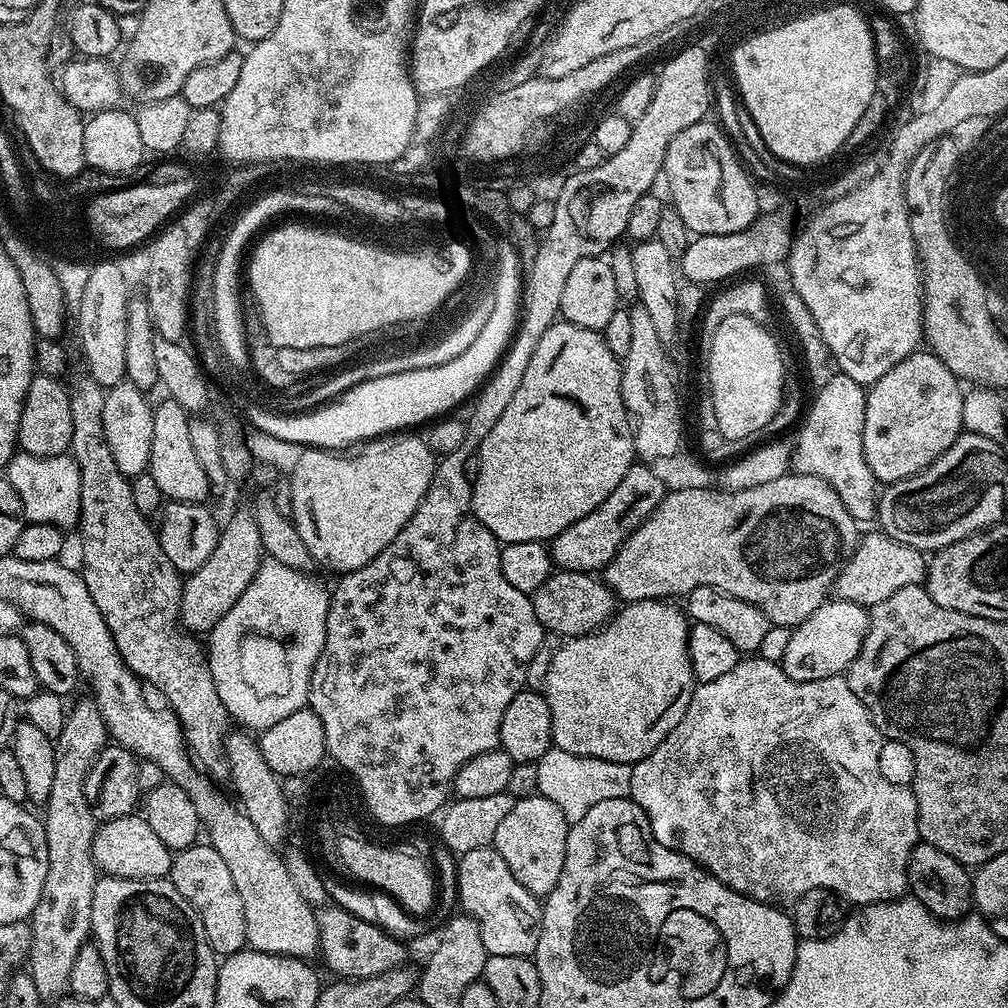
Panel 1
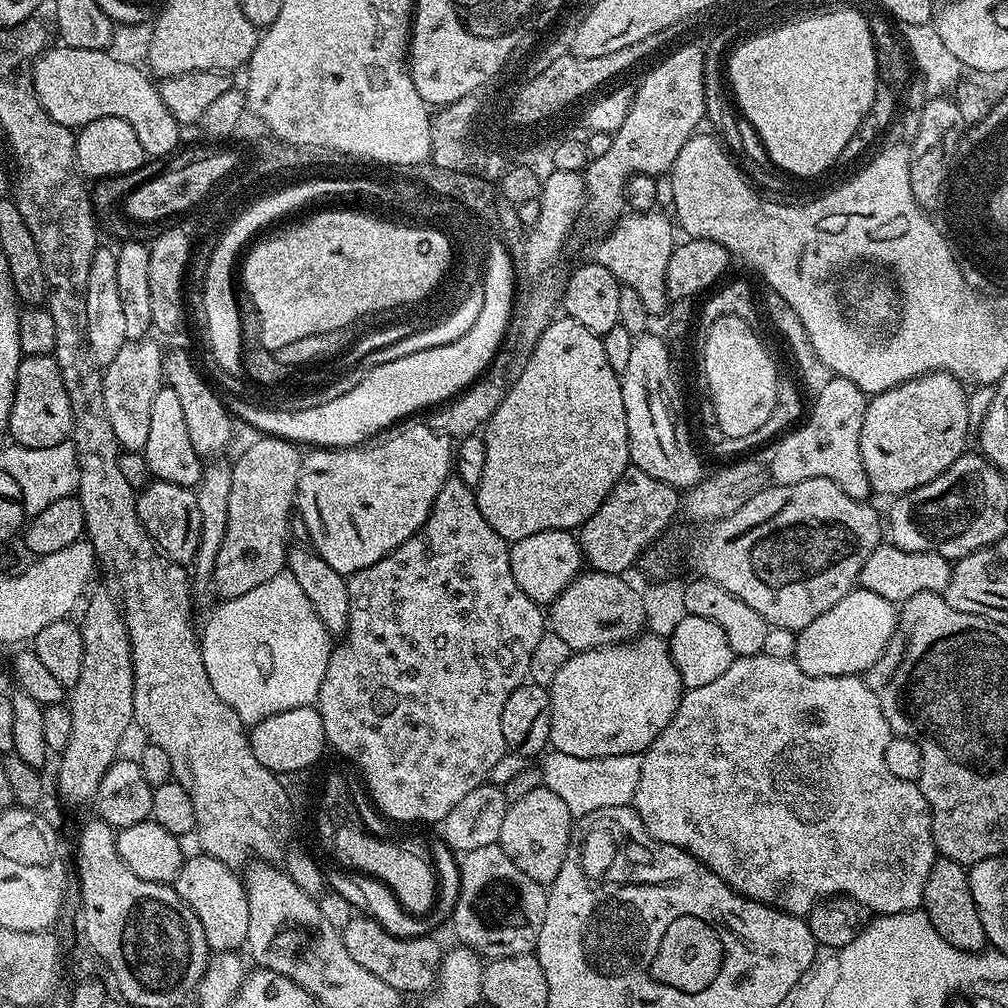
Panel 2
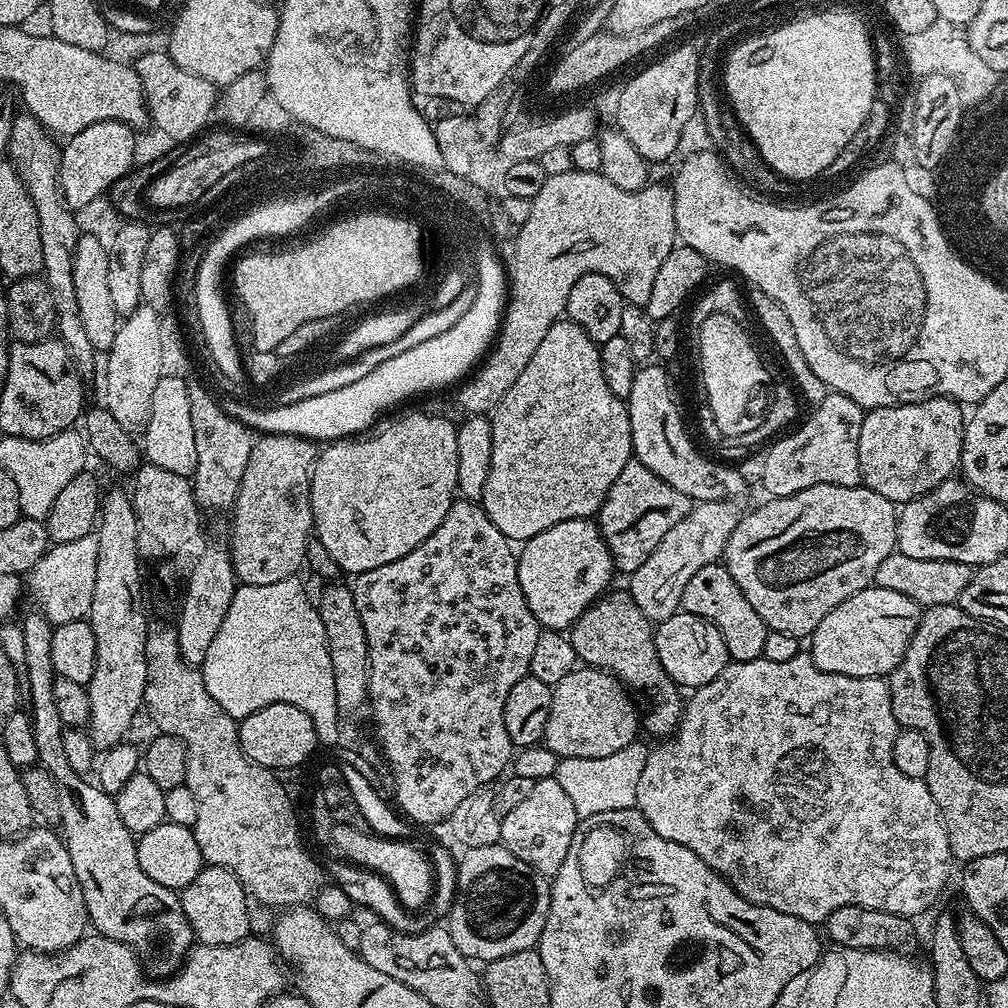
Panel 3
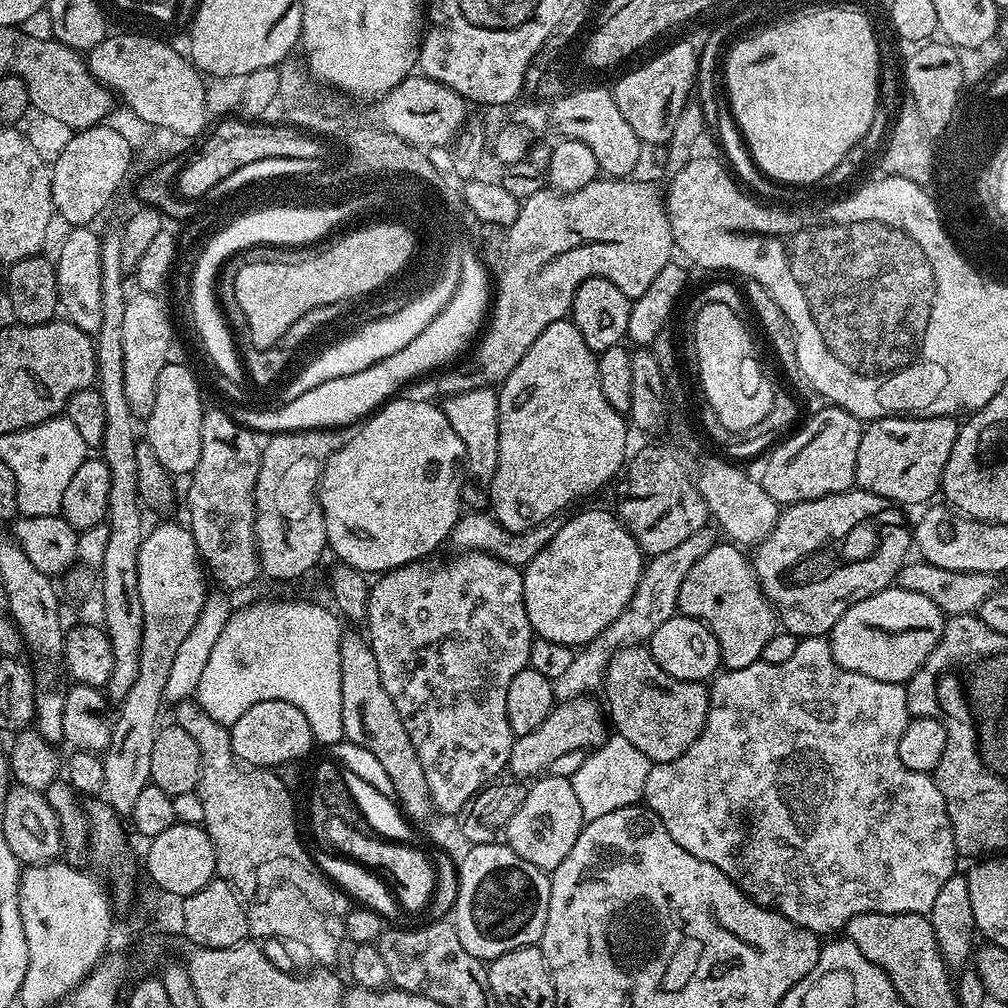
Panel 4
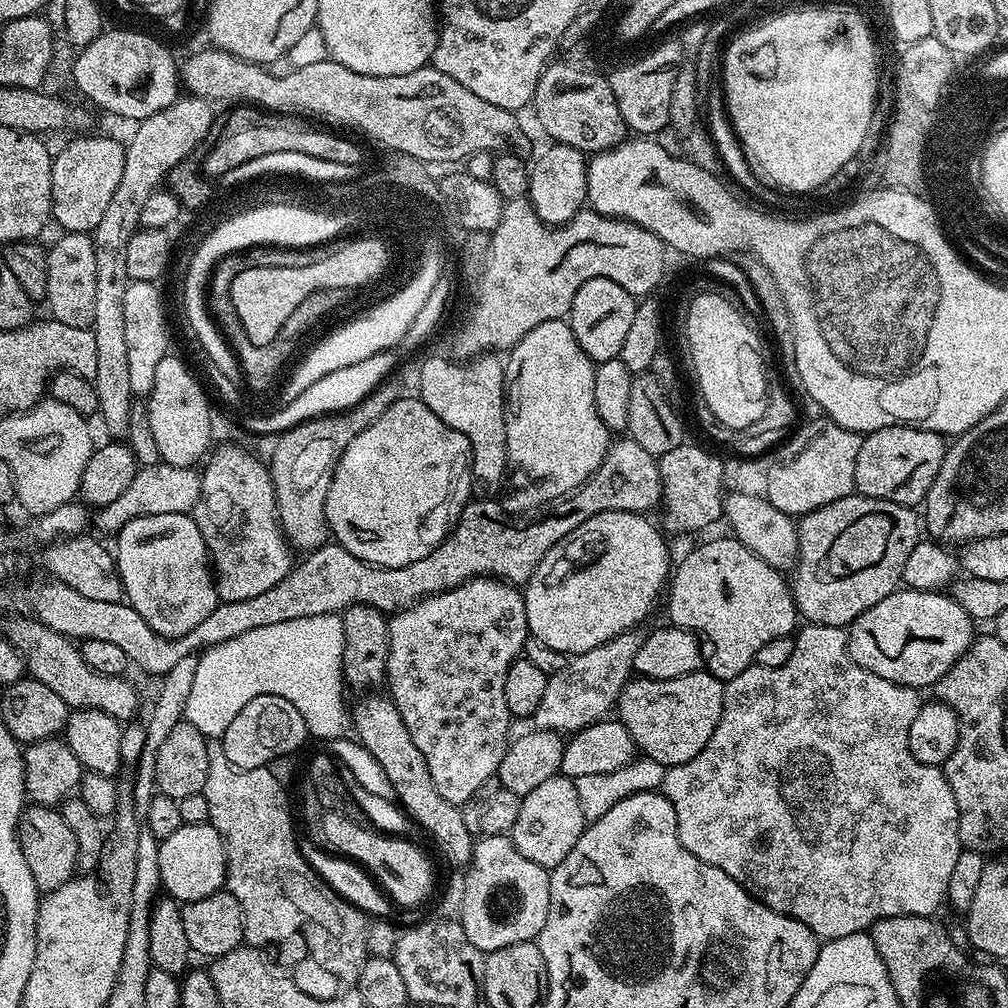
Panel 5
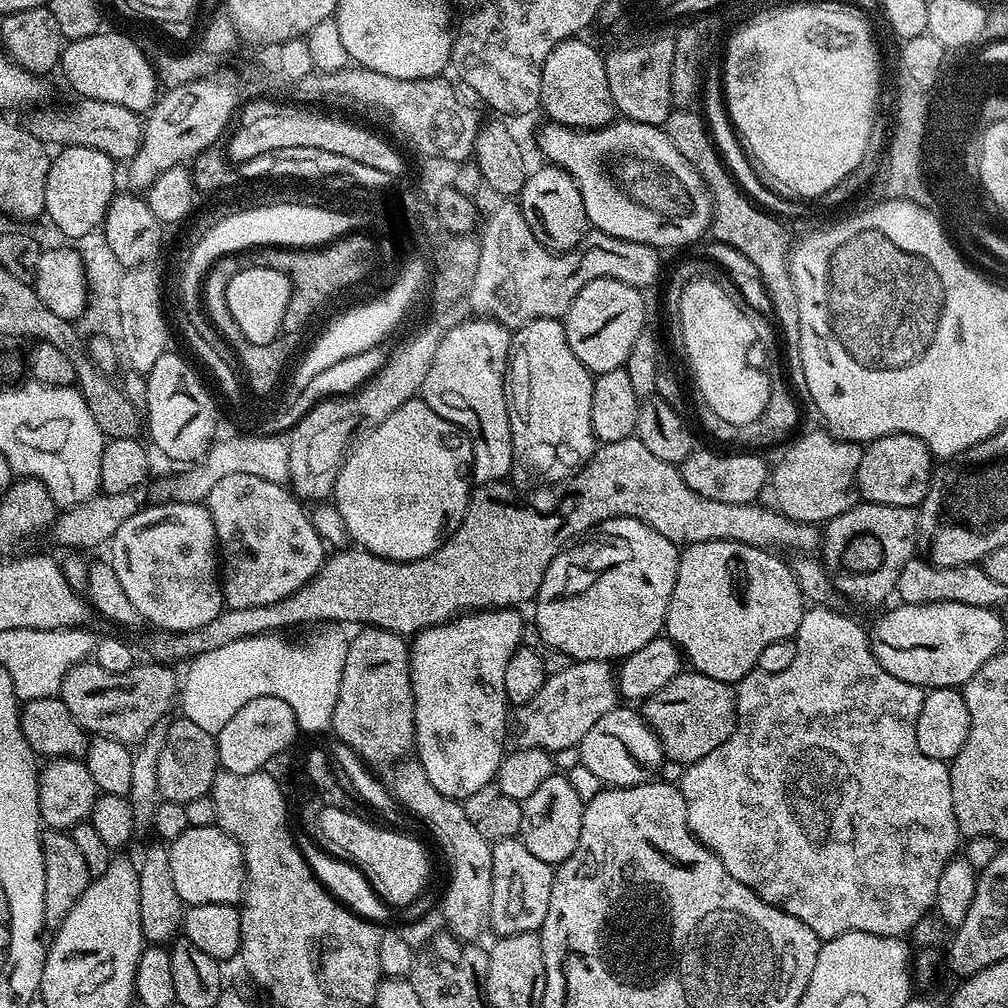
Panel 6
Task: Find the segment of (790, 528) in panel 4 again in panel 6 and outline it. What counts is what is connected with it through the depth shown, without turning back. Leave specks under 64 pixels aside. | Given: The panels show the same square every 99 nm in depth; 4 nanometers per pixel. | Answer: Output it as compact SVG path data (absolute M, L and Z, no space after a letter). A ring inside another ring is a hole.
M856 502L850 510L838 514L838 518L829 520L822 528L822 563L832 579L832 586L841 597L853 600L856 604L880 604L896 591L898 574L902 574L902 566L913 559L918 552L916 538L916 508L899 508L885 504L869 504Z

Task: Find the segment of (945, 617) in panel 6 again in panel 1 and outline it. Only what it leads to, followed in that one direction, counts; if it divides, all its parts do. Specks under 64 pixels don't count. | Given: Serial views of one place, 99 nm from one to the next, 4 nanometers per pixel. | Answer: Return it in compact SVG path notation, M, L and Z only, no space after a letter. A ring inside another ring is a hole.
M835 598L825 600L822 607L814 610L810 618L806 618L806 622L797 624L792 629L792 637L790 643L786 645L786 654L782 661L784 673L798 682L814 682L818 678L830 678L847 673L848 667L852 665L854 658L860 652L862 642L868 633L868 614L869 609L862 604Z

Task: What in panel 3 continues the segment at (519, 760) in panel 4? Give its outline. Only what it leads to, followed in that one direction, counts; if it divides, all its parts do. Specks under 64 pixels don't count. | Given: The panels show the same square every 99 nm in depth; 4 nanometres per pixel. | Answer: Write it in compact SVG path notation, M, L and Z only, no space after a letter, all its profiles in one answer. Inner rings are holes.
M577 666L554 685L550 718L546 718L543 743L557 758L605 758L635 741L642 720L628 697L629 689L603 668Z

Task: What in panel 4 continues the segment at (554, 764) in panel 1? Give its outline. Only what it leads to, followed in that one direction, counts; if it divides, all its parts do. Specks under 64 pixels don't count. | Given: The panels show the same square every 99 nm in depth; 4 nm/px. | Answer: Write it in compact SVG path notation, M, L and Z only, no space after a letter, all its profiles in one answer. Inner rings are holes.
M615 734L609 735L599 748L585 755L582 766L570 777L585 821L637 805L643 799L651 765L651 761L636 746Z

